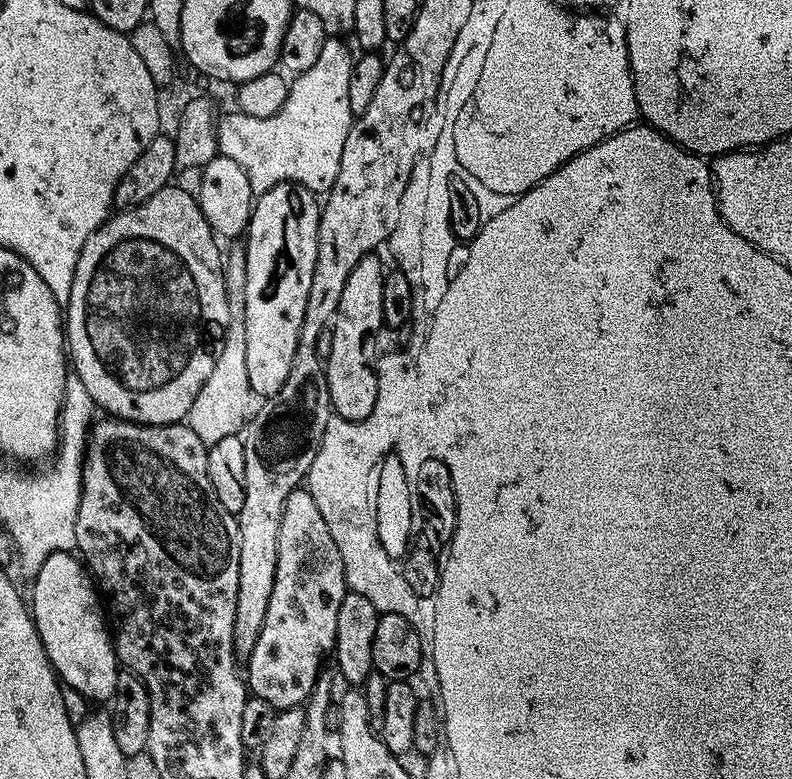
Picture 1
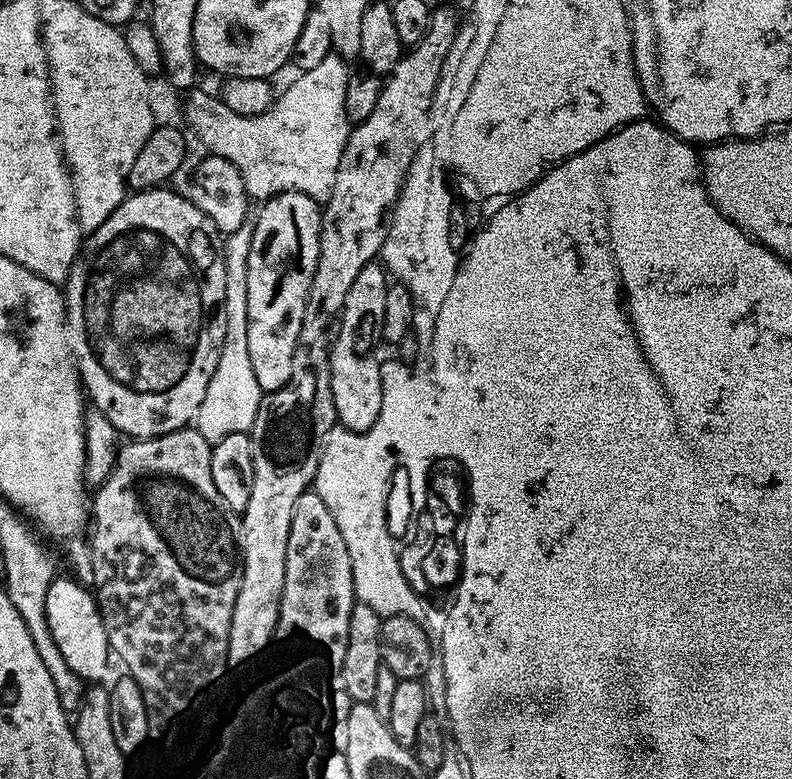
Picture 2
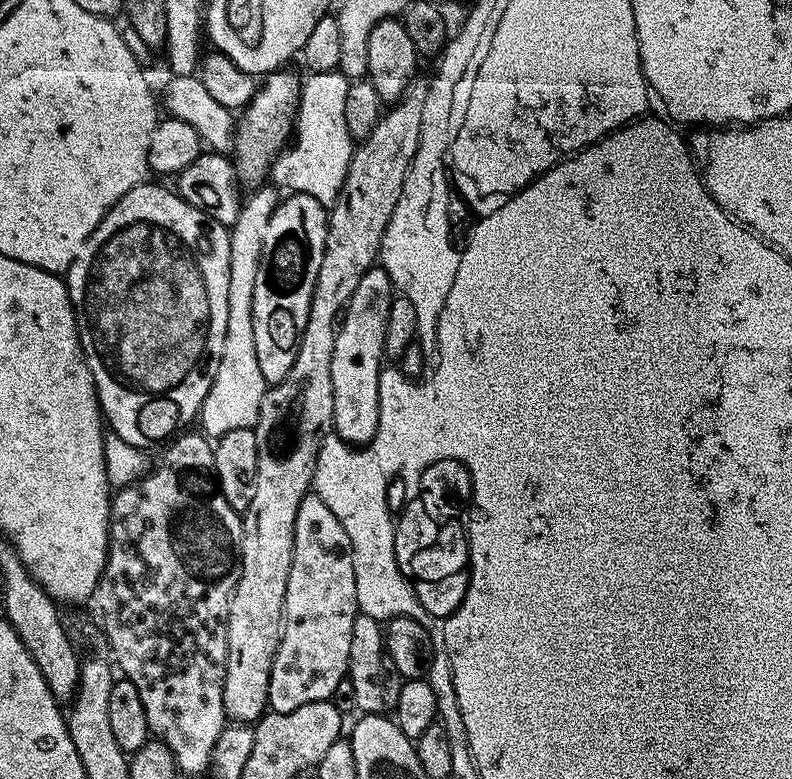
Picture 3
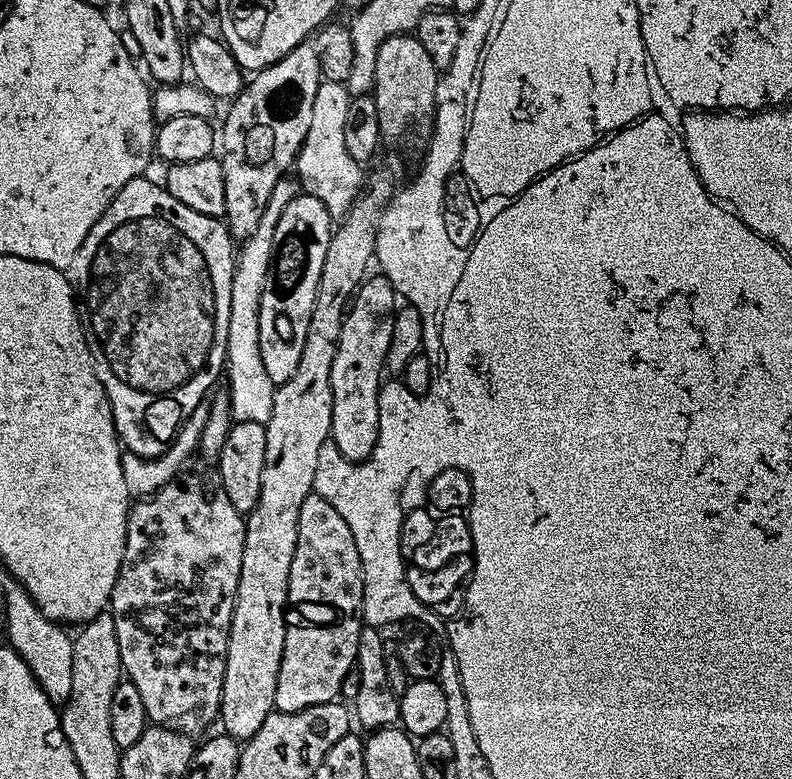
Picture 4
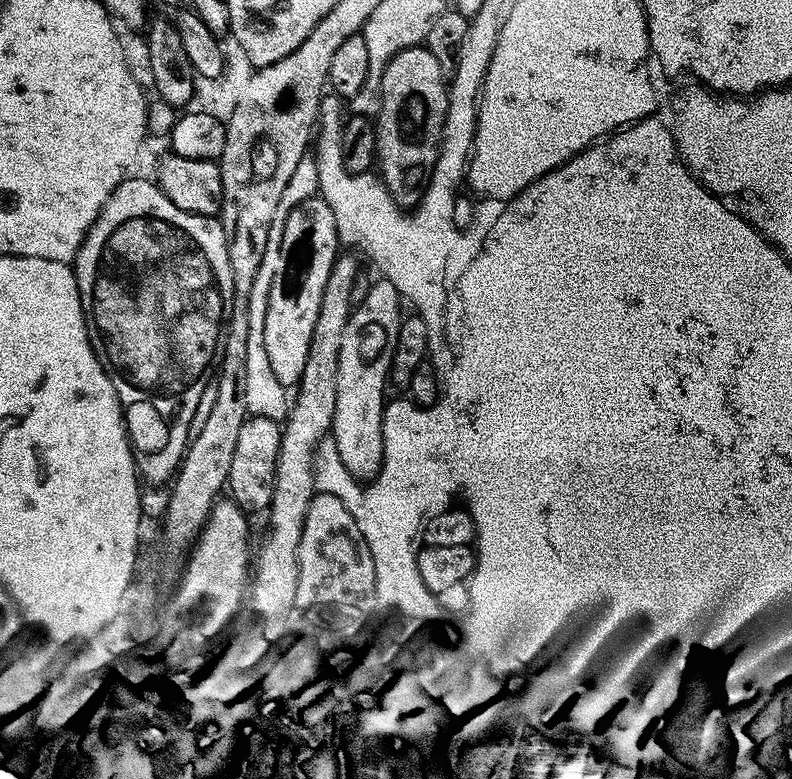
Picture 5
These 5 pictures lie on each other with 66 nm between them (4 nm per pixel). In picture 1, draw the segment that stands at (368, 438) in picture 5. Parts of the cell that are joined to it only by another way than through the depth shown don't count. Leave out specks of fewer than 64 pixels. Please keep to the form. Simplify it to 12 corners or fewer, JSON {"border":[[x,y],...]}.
{"border":[[362,258],[326,352],[335,415],[378,406],[374,342],[386,328],[386,267]]}

